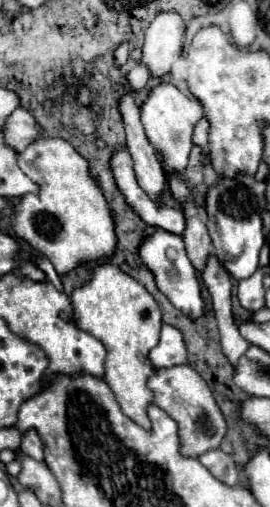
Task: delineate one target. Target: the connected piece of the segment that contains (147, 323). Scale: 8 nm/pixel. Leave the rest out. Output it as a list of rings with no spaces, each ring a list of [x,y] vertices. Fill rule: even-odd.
[[[103,264],[95,268],[93,280],[83,288],[77,288],[71,296],[73,320],[77,326],[103,342],[107,348],[105,360],[105,382],[111,386],[121,410],[135,424],[151,430],[151,420],[147,418],[147,406],[153,402],[153,394],[147,386],[147,378],[157,370],[151,366],[147,354],[159,342],[161,330],[161,310],[155,298],[147,292],[143,284],[121,272],[113,264]]]

